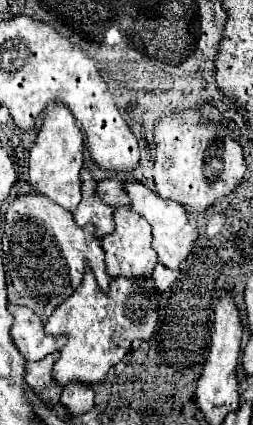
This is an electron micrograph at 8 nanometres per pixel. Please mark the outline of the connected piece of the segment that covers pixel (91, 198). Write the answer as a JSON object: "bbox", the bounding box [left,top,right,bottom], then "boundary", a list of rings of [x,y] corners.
{"bbox":[74,169,114,237],"boundary":[[[82,169],[80,173],[82,179],[82,201],[74,209],[74,221],[78,225],[94,225],[96,235],[104,237],[114,231],[114,221],[112,221],[112,207],[108,207],[98,195],[96,195],[96,179]]]}

